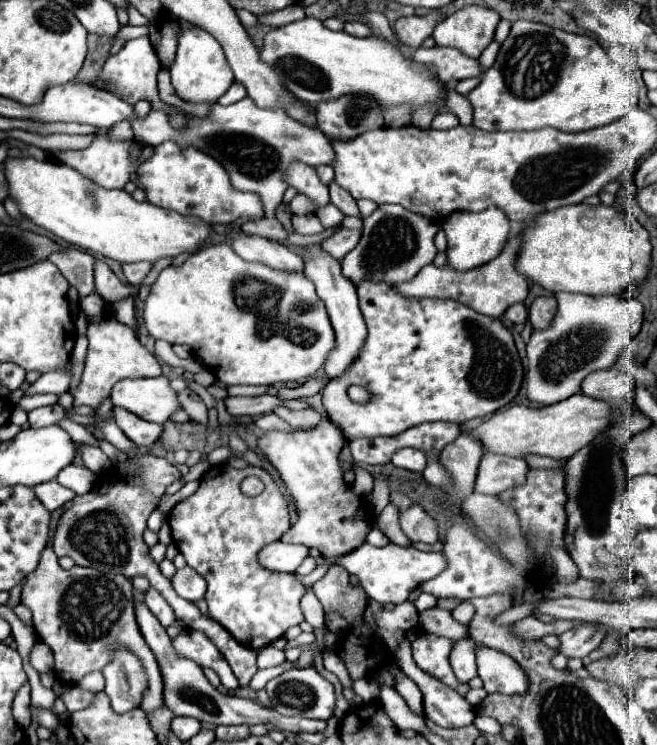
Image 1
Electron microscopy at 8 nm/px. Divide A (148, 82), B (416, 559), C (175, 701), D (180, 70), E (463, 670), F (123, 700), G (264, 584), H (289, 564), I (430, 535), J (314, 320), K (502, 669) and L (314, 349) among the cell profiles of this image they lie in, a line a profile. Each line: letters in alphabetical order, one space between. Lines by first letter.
A
B
C
D
E
F
G
H
I
J L
K

